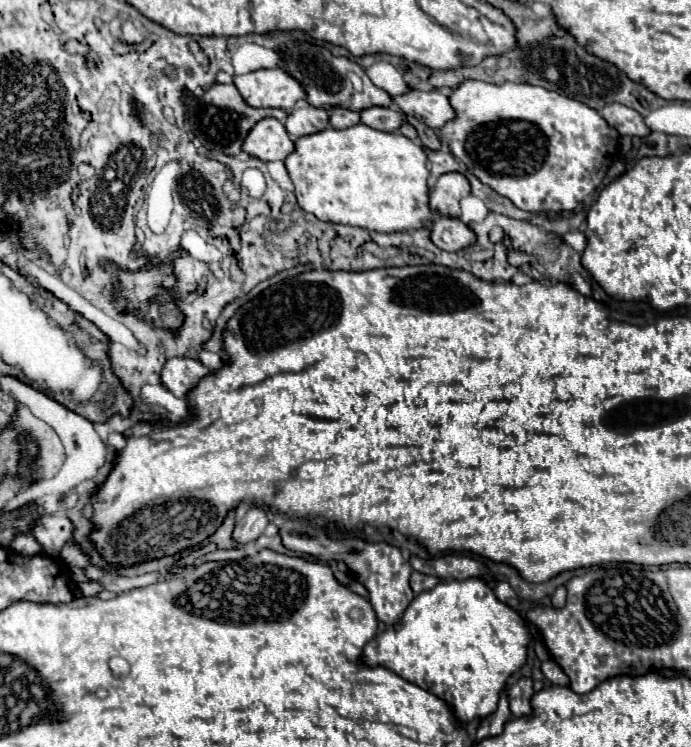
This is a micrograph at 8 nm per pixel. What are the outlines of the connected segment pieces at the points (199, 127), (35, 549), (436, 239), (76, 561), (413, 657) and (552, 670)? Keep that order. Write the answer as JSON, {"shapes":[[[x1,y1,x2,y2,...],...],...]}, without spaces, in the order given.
{"shapes":[[[214,84,204,92,204,104,192,106,192,122,186,122,188,128,194,130,196,138,212,152,222,152,226,156,234,156,242,150,242,144,248,132,266,116,274,116,280,122,286,120,286,110,280,108,252,108,244,102,238,88,234,84]],[[26,534,26,536,18,536,12,542,12,550,16,550,22,556,34,556,34,554,40,554,44,548,38,544,38,540,34,536]],[[440,216,434,224,428,224,427,229,432,242,446,252,456,252,476,242,476,232,472,232,472,228,460,218]],[[70,540,62,550,60,550,60,558,64,560,66,566,90,566,90,556,80,548,80,544,76,544,74,540]],[[480,578,468,580,446,580,434,586,428,592,416,594,410,606,406,608,402,620,390,626,372,648,368,644,362,650,362,662,366,666,384,666,404,678,410,684,420,686,426,692,432,692,440,700,452,706,454,718,460,726,474,722,476,718,484,720,496,712,500,692,506,686,510,674,520,670,526,662,530,632,526,622,504,602,500,602,494,590,484,584]],[[546,660,546,662,542,662,542,672,544,672,544,676,552,682,552,684,556,684,556,686,568,686,568,676,562,672,562,668,554,662,554,660]]]}

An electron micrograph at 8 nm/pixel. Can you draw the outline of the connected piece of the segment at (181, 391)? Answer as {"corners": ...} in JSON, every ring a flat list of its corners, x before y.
{"corners":[[170,358,162,370,162,384,178,398,184,398,192,388,196,388,196,380,200,380,200,376,208,376,208,372,212,370,200,360]]}

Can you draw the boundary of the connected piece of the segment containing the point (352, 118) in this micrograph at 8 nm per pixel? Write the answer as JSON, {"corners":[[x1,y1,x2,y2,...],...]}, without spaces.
{"corners":[[336,108,330,116,330,126,336,128,336,130,344,130,344,128,350,128,350,126,356,126,360,122,360,114,358,112,352,112,352,110,346,110,346,108]]}

